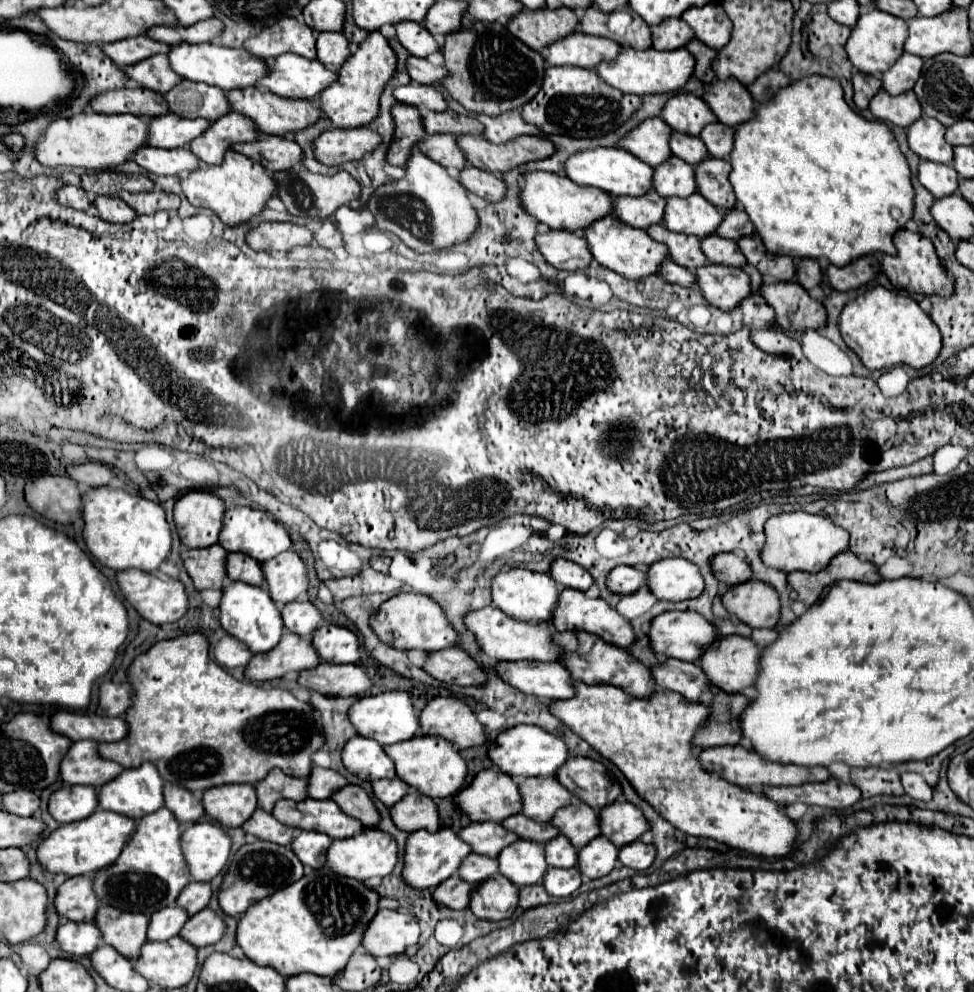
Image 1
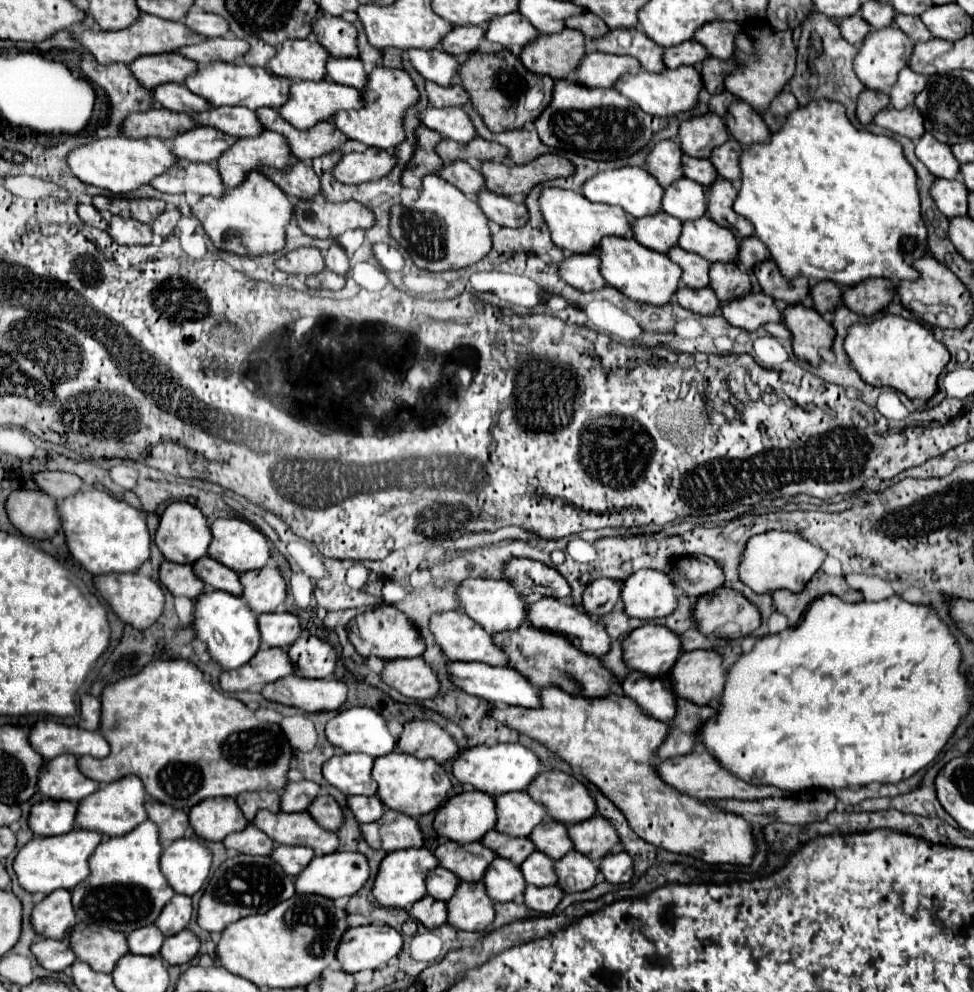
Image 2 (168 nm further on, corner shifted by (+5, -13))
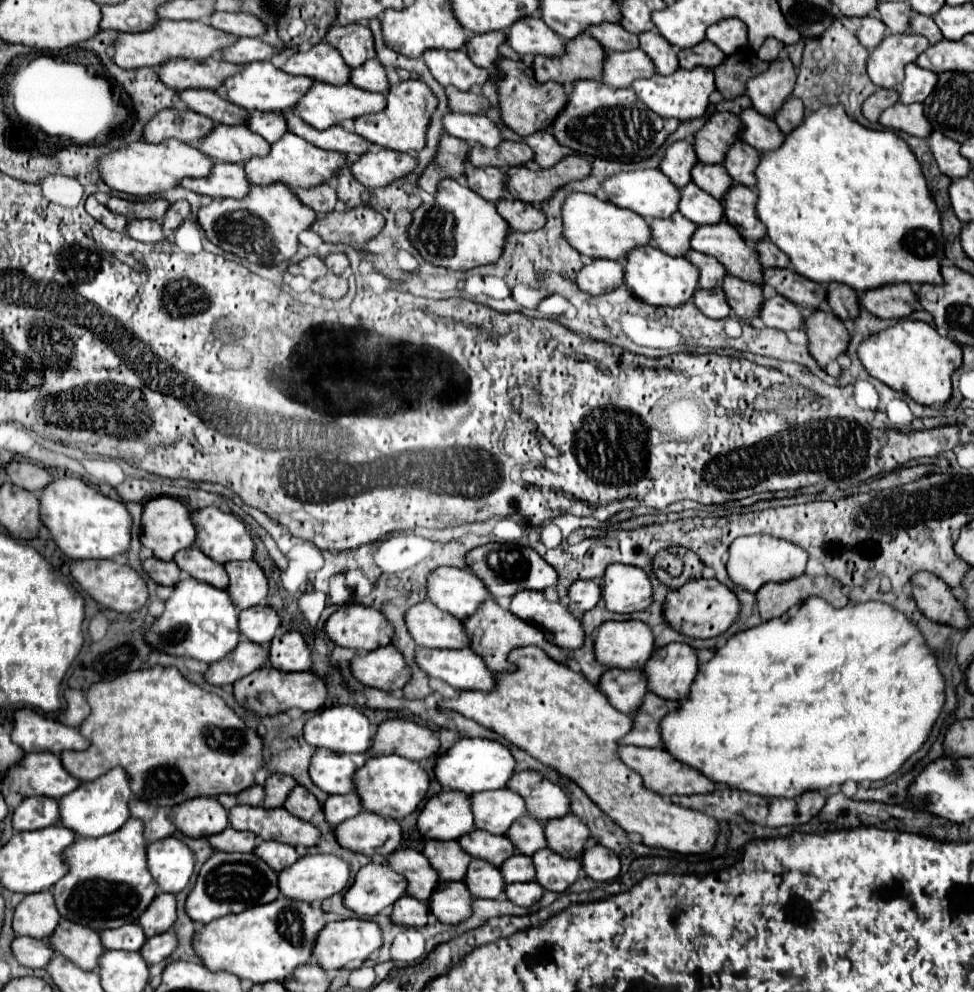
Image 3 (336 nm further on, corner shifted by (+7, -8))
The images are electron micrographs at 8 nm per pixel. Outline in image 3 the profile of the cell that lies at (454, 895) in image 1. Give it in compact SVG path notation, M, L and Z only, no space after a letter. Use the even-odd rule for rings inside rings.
M404 895L394 903L394 913L392 913L392 921L398 925L406 925L406 927L424 927L428 923L430 917L430 909L426 901L420 901L412 895Z

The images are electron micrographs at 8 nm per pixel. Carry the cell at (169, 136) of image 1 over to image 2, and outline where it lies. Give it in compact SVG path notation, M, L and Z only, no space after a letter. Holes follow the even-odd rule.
M194 128L186 134L172 140L172 150L180 160L188 162L214 162L230 144L234 144L234 136L226 136L218 132L218 128Z

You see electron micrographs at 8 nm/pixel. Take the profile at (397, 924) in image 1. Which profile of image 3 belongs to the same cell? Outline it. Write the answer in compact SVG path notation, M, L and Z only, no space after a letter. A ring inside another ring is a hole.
M344 919L328 923L316 939L316 959L326 971L342 969L350 961L366 961L384 943L378 923L370 919Z

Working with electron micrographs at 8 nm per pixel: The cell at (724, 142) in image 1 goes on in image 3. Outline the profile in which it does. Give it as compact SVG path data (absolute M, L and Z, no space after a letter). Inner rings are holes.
M738 139L726 153L724 159L724 167L728 171L728 175L736 181L736 183L744 183L748 187L756 185L756 177L754 177L754 169L756 163L760 161L760 153L756 149L752 149L748 143L744 143L742 139Z

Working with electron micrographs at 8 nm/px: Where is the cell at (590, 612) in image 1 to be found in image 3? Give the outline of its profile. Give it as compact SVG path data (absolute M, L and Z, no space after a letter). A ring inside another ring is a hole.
M542 591L516 593L510 611L528 623L544 627L558 647L578 649L584 645L586 633L580 619L576 619L562 603L548 601Z

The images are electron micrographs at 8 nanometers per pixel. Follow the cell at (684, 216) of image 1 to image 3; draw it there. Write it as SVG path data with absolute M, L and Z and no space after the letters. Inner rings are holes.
M724 219L716 225L700 225L690 243L692 249L716 257L728 273L740 279L750 279L752 283L762 283L762 269L760 263L756 263L756 251L752 251L744 239L740 239L740 233Z

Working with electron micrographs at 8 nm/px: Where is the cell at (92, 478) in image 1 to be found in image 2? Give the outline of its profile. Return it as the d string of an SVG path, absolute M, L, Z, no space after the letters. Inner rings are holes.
M38 472L34 474L34 482L38 484L38 488L42 492L46 492L48 496L52 496L56 502L64 500L66 496L78 492L82 488L82 480L74 474L66 474L66 472Z

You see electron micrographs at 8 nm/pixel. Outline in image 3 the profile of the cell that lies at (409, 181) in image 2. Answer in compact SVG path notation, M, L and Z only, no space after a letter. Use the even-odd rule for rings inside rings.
M442 133L438 151L436 151L432 163L428 163L428 167L424 169L424 173L418 179L420 189L424 189L428 193L436 193L440 179L462 177L466 153L468 153L468 143L464 143L462 139L456 139L448 133Z

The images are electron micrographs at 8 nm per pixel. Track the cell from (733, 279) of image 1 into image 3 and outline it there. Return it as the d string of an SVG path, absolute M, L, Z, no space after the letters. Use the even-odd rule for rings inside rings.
M774 295L772 299L764 299L758 311L758 319L766 327L774 327L780 331L800 329L802 327L802 313L796 309L794 303L784 299L782 295Z

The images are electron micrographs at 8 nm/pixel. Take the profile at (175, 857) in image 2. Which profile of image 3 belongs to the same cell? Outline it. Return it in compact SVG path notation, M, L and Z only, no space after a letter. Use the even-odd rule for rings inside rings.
M176 837L160 839L148 845L148 869L152 871L160 891L182 891L194 873L194 863L196 859L190 847Z

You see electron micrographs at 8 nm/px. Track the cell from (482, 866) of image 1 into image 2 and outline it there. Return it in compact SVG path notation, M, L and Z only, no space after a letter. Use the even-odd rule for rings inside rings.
M434 868L428 872L426 876L426 894L436 898L436 900L442 900L442 902L448 902L454 894L454 888L458 886L458 878L448 872L446 868Z

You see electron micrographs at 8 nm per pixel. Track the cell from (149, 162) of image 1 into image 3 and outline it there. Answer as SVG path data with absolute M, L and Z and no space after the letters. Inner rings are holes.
M214 163L210 175L200 179L182 179L184 189L202 193L208 197L234 197L240 199L248 193L248 181L242 165L238 163Z

